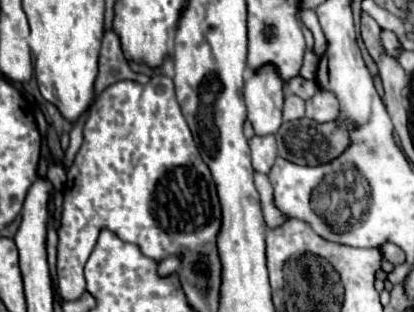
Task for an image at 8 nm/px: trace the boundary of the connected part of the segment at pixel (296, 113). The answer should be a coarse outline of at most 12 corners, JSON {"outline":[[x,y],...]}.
{"outline":[[287,95],[283,105],[285,121],[301,119],[305,101]]}

